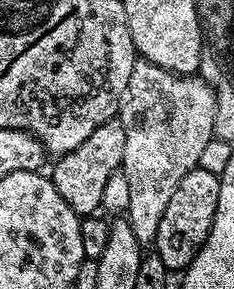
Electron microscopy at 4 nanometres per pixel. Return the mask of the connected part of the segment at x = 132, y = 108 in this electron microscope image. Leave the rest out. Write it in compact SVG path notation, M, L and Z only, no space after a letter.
M138 60L133 66L129 90L125 101L121 103L119 117L126 133L126 143L123 148L121 173L127 178L127 188L130 189L130 203L126 210L127 223L133 230L135 238L142 249L150 249L158 234L159 222L163 212L167 210L171 195L178 188L180 180L187 172L198 167L205 146L215 137L213 134L213 116L216 102L210 83L200 82L197 76L178 76L159 68L155 64Z

